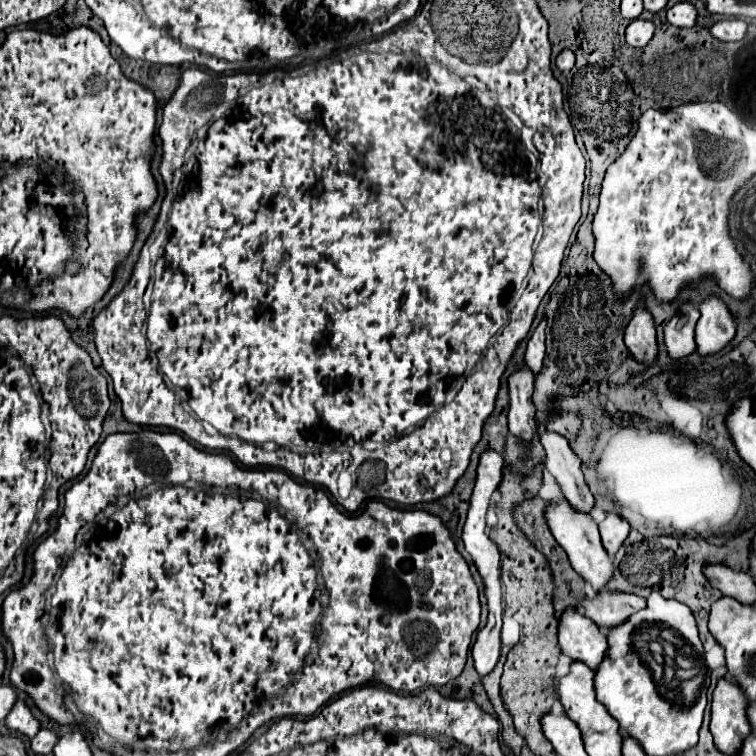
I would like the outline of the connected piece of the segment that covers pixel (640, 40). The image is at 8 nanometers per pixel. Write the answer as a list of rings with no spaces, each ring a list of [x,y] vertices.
[[[634,19],[628,27],[626,27],[626,41],[632,47],[644,47],[654,35],[654,23],[652,21],[644,21],[644,19]]]

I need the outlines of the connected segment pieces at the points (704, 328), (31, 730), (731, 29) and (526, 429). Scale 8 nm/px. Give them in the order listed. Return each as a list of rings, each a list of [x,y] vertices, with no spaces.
[[[708,295],[700,303],[700,319],[696,323],[696,345],[702,355],[710,355],[728,345],[736,333],[734,315],[728,305],[716,297]]]
[[[18,701],[14,705],[14,709],[8,713],[8,717],[4,719],[4,725],[10,729],[10,731],[16,731],[20,735],[26,735],[28,739],[32,739],[38,729],[40,729],[40,723],[32,717],[30,709],[24,705],[24,701]]]
[[[722,19],[710,27],[710,33],[720,41],[740,41],[746,35],[746,27],[742,19]]]
[[[520,365],[510,377],[508,377],[508,397],[510,397],[510,409],[508,409],[508,429],[510,433],[522,437],[528,441],[536,433],[536,421],[534,421],[534,405],[532,405],[532,389],[534,389],[534,371],[526,365]]]

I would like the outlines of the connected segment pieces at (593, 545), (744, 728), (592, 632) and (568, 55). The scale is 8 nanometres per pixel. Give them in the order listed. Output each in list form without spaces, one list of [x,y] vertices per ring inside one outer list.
[[[564,497],[556,503],[548,501],[546,509],[544,509],[544,517],[546,517],[550,533],[554,535],[558,545],[566,551],[574,571],[580,573],[594,587],[594,591],[600,591],[606,585],[606,581],[612,577],[614,567],[612,567],[612,559],[608,557],[608,553],[604,551],[604,547],[600,543],[600,533],[598,533],[596,521],[588,513],[578,513]]]
[[[720,677],[712,693],[712,721],[710,731],[714,743],[726,755],[734,755],[742,739],[750,733],[750,723],[746,719],[746,695],[740,685],[730,677]]]
[[[566,609],[566,613],[562,613],[562,617],[558,619],[558,643],[564,655],[586,663],[590,669],[596,669],[598,661],[602,661],[606,653],[606,635],[598,629],[598,625],[594,625],[594,621],[590,621],[578,609]]]
[[[564,49],[558,57],[556,57],[556,67],[562,71],[562,73],[568,73],[572,67],[574,67],[574,53],[570,49]]]

